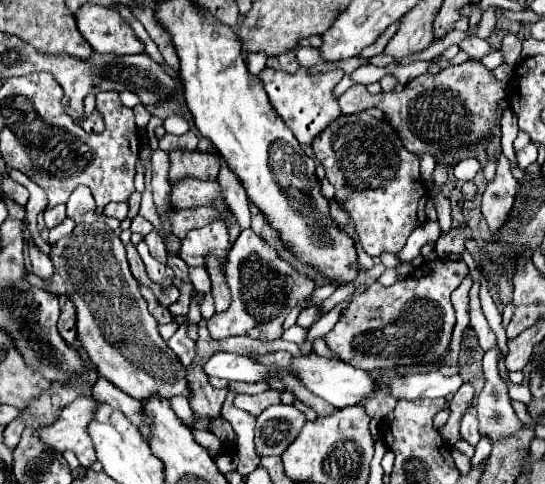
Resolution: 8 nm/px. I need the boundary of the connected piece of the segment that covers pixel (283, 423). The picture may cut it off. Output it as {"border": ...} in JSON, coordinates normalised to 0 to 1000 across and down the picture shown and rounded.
{"border":[[[495,837],[470,866],[470,936],[514,940],[550,895],[561,857],[539,837]]]}

